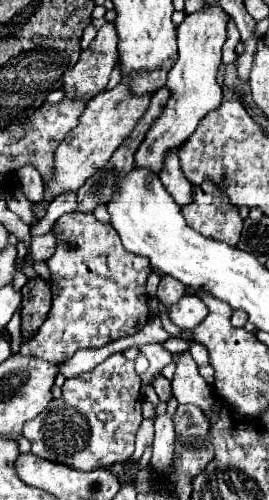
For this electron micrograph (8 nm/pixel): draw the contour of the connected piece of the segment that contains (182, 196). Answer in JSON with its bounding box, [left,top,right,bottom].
[160,148,192,206]

